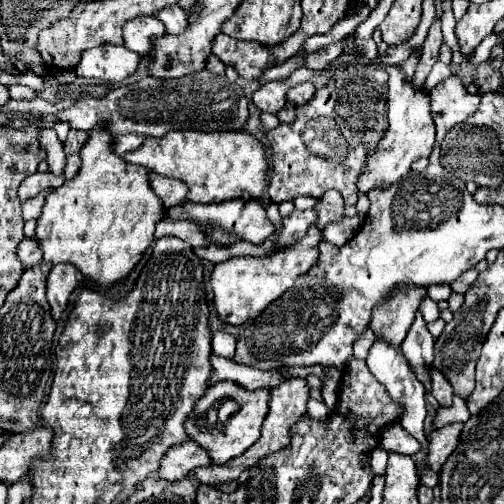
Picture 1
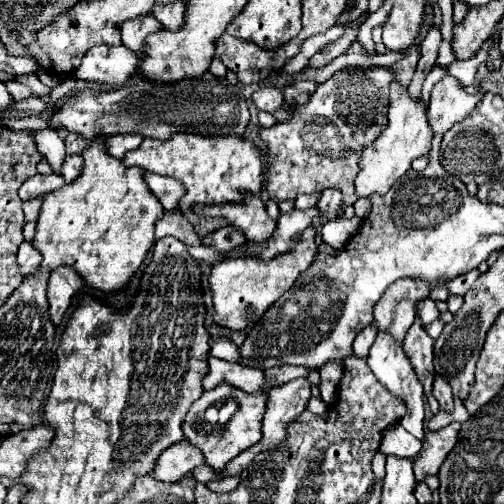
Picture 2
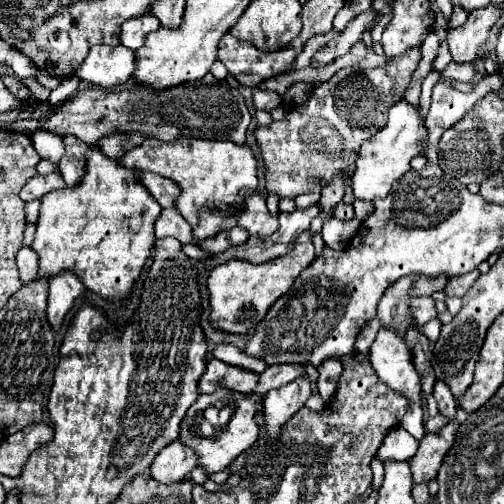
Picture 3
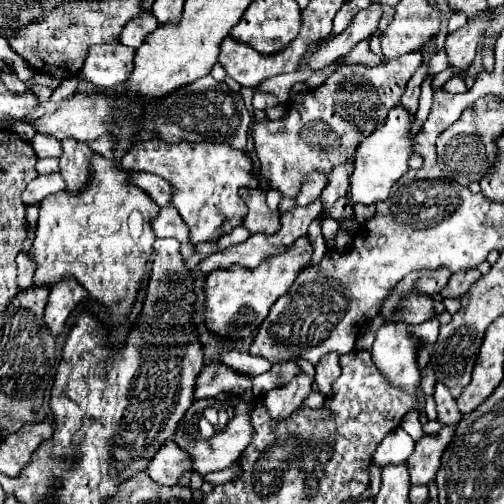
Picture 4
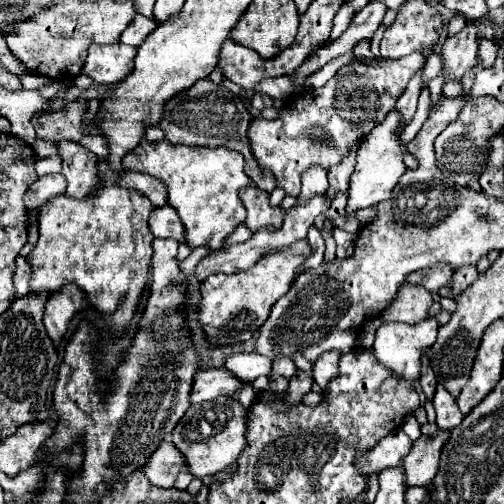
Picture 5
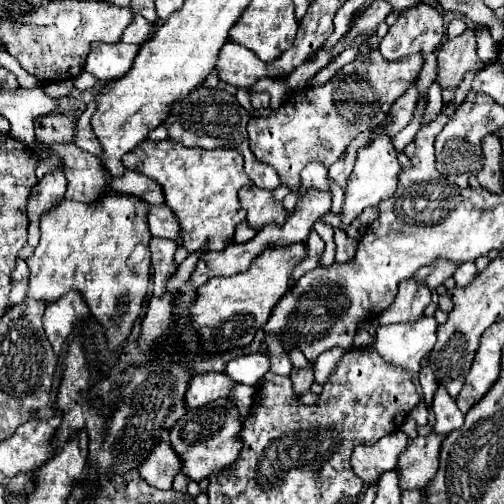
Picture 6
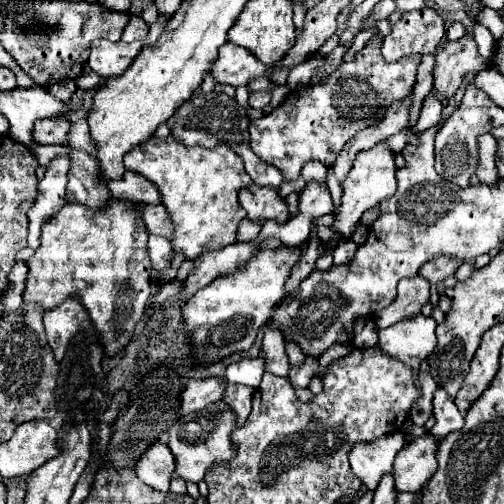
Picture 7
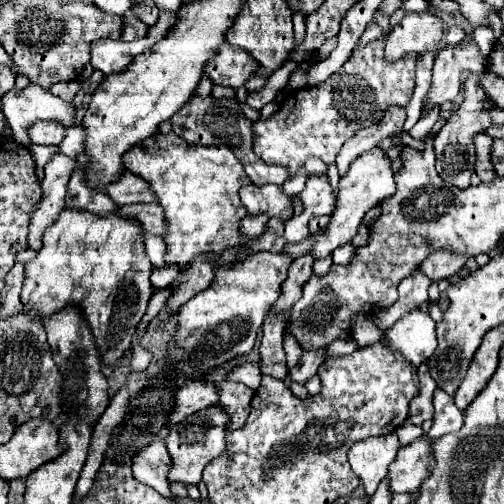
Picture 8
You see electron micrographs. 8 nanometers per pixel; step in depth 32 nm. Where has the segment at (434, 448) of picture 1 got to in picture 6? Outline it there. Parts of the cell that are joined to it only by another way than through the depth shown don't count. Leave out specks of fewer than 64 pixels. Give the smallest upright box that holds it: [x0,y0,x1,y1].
[396,434,444,490]

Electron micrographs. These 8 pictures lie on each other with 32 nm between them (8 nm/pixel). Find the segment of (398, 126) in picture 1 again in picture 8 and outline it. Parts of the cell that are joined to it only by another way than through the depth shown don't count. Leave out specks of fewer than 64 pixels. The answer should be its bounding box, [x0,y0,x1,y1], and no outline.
[284,148,394,260]

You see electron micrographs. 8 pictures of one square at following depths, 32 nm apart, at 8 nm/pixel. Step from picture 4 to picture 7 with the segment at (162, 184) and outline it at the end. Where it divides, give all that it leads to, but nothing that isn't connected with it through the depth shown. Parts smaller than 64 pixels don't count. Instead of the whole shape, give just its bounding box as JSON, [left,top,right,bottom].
[106,172,160,204]

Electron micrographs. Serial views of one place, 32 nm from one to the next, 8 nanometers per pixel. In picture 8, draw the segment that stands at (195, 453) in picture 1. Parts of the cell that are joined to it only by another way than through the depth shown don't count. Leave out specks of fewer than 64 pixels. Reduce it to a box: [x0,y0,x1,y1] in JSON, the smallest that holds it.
[132,440,170,496]

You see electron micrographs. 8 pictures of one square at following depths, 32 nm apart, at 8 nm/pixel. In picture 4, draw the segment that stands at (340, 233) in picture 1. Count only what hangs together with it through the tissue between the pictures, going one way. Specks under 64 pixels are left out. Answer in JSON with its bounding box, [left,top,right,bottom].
[322,218,340,240]

